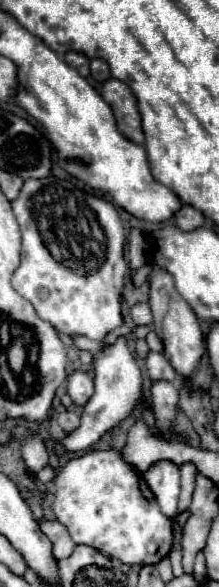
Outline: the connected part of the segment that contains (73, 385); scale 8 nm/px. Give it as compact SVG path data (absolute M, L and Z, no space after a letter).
M84 369L74 371L68 377L68 395L74 399L74 405L86 405L94 395L94 381L84 373Z

